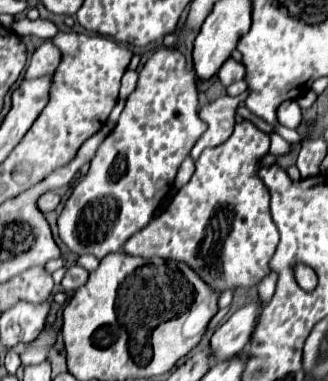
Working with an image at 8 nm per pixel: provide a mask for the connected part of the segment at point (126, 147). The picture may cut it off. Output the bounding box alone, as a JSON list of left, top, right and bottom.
[59,48,205,258]

